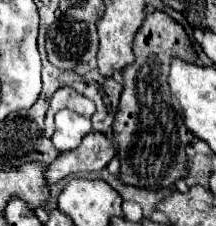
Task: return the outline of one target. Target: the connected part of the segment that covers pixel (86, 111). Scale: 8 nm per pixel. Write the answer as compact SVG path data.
M60 88L54 92L52 100L50 100L50 108L46 112L46 122L44 122L44 134L46 138L52 138L52 132L54 132L54 114L62 108L68 108L68 110L74 110L76 114L80 116L86 116L90 118L94 114L94 102L88 100L86 96L78 94L74 88Z

